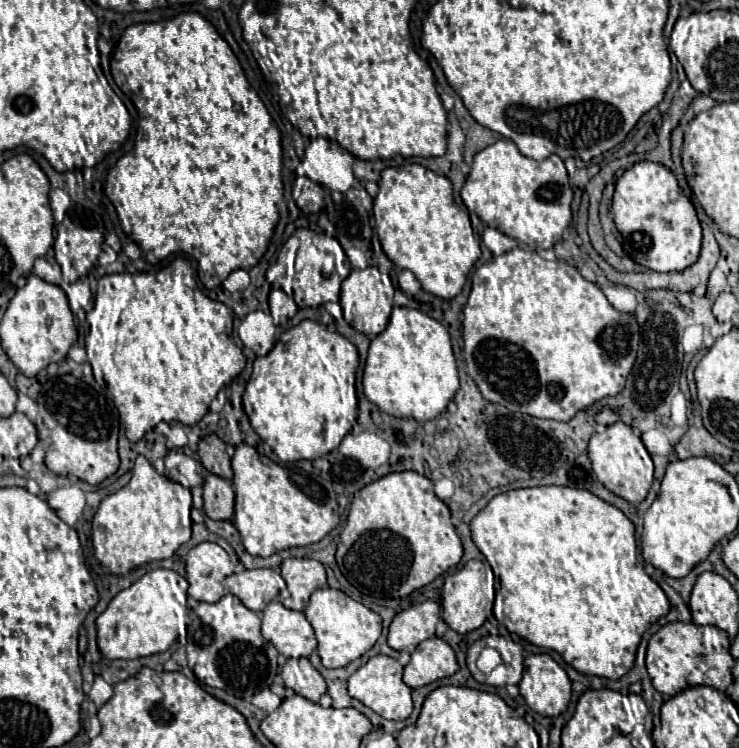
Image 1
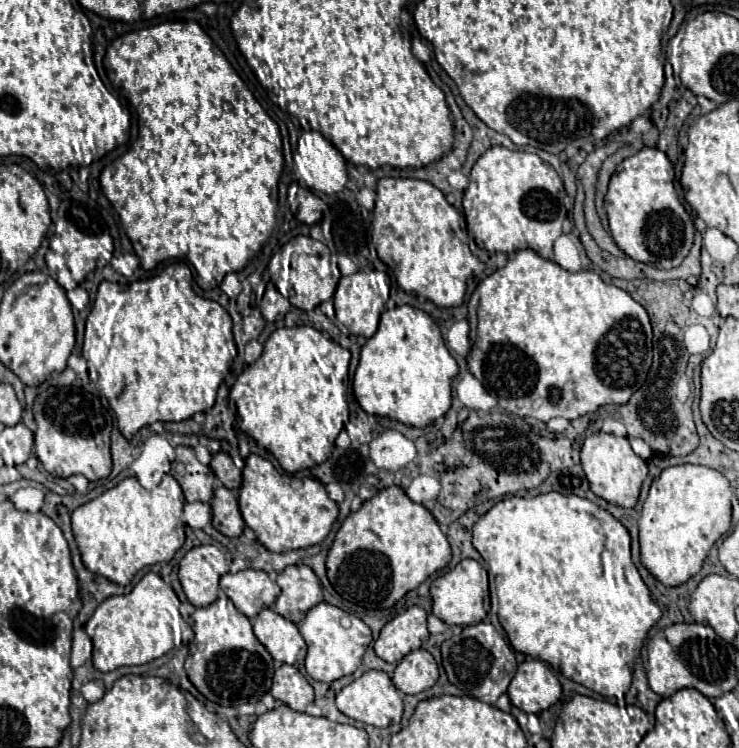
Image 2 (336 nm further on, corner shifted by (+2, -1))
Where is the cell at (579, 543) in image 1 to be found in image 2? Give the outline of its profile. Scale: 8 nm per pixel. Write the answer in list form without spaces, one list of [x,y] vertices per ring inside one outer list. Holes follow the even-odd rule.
[[[545,493],[545,495],[535,495],[535,497],[511,497],[503,499],[497,505],[493,505],[479,521],[477,527],[473,527],[473,547],[479,551],[483,557],[489,577],[489,592],[491,606],[497,606],[495,612],[498,615],[501,627],[505,629],[509,643],[513,645],[515,651],[521,651],[525,655],[539,657],[541,661],[549,663],[551,667],[559,669],[567,679],[581,683],[605,697],[614,697],[619,701],[624,700],[627,689],[633,679],[633,665],[635,659],[639,657],[639,651],[645,643],[647,631],[661,619],[661,609],[659,605],[651,599],[651,591],[643,583],[637,567],[631,561],[631,537],[629,531],[621,521],[617,521],[609,511],[601,509],[599,505],[581,499],[577,495],[561,495],[561,493]]]

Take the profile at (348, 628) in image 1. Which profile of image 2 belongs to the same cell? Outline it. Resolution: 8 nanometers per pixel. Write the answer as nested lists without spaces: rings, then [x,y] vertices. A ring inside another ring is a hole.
[[[317,603],[309,609],[305,619],[297,625],[309,651],[305,657],[305,669],[315,681],[331,683],[343,675],[351,675],[359,665],[361,659],[373,641],[371,629],[353,613],[347,613],[329,603]]]

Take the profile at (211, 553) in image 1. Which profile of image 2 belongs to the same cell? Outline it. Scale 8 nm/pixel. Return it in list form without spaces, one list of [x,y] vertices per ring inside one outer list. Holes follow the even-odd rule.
[[[199,545],[187,551],[179,565],[179,581],[191,605],[207,607],[217,599],[219,579],[229,571],[225,555],[215,545]]]

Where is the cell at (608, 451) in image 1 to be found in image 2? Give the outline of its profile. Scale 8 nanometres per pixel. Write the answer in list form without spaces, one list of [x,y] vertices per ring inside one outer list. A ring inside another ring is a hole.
[[[603,431],[589,435],[581,447],[581,465],[589,487],[597,497],[621,507],[635,507],[643,479],[647,477],[647,463],[633,453],[627,437],[609,435]]]

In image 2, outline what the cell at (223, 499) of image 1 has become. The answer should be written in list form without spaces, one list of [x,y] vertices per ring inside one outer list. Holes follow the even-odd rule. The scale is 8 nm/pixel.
[[[217,487],[213,491],[213,501],[211,501],[211,509],[213,509],[213,527],[223,533],[225,537],[239,537],[245,521],[239,513],[239,505],[237,505],[237,497],[231,489],[227,487]]]

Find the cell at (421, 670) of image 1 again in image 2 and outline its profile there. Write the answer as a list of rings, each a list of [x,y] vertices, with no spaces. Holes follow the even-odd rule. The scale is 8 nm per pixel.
[[[427,649],[411,651],[403,661],[397,665],[393,673],[393,685],[401,693],[421,693],[435,685],[439,679],[439,669],[433,655]]]

